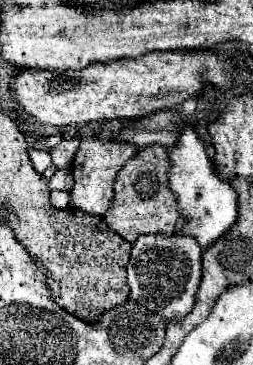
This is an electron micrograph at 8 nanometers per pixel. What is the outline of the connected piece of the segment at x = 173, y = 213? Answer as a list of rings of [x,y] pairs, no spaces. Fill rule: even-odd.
[[[149,145],[135,153],[117,173],[113,183],[113,201],[103,215],[107,225],[125,241],[135,243],[141,235],[173,235],[179,217],[175,195],[167,187],[167,155],[161,145]]]

